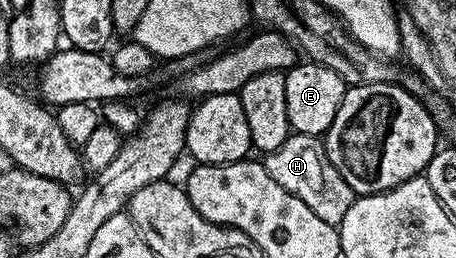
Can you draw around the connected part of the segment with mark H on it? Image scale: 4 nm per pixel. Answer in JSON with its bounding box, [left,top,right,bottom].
[262,134,358,228]

